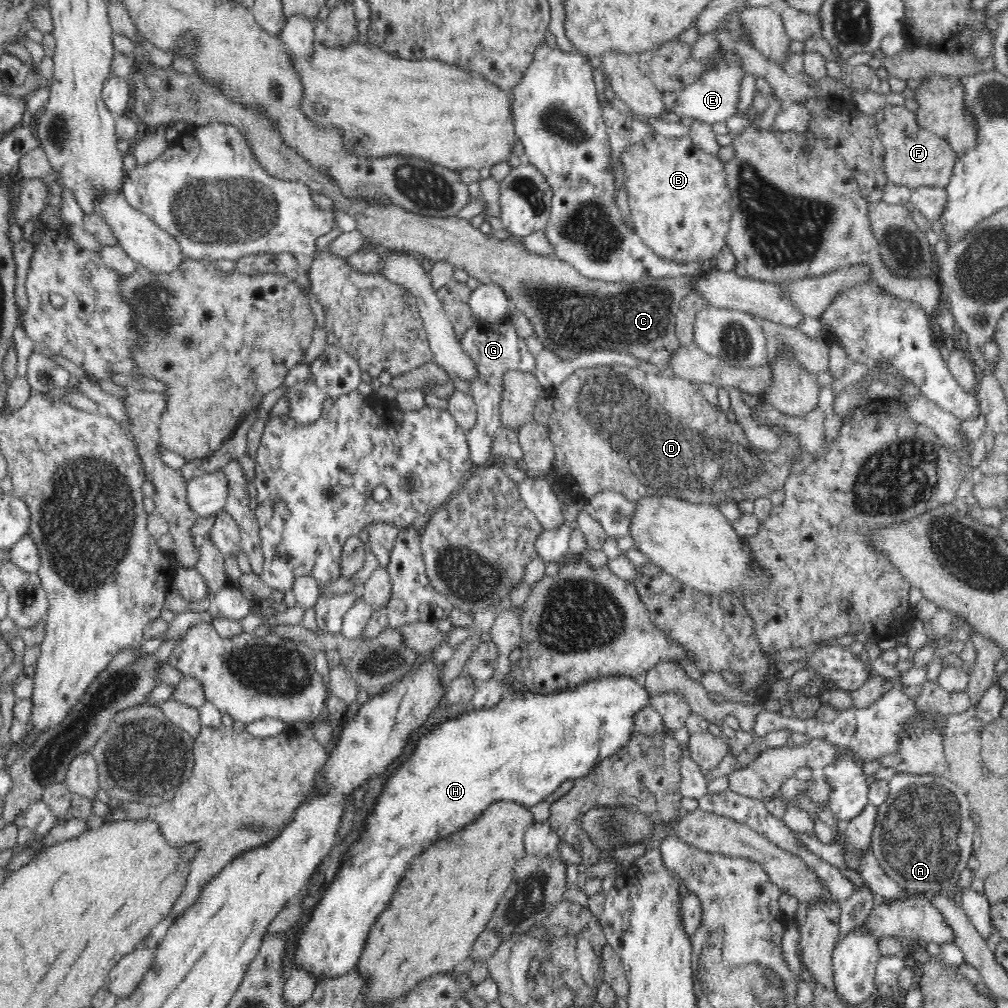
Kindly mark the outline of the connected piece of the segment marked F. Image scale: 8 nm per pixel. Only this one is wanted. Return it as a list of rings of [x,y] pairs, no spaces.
[[[886,103],[874,117],[875,126],[878,127],[878,137],[884,145],[883,163],[887,180],[912,190],[919,186],[939,186],[946,189],[956,160],[956,154],[950,148],[948,141],[931,130],[922,128],[917,123],[915,113],[908,110],[904,104]]]

